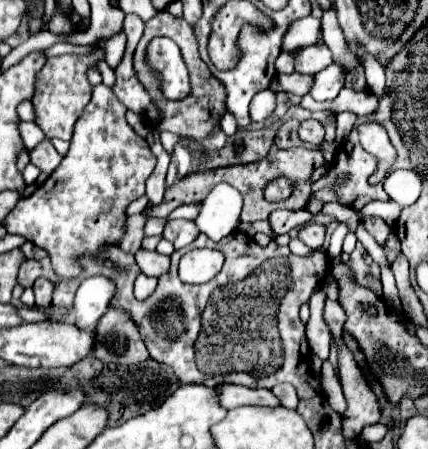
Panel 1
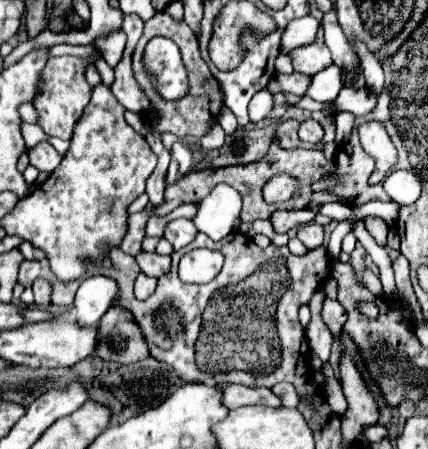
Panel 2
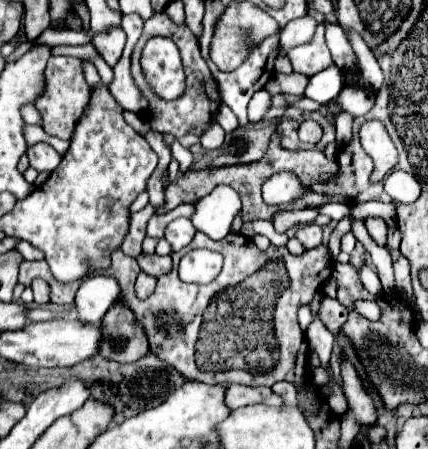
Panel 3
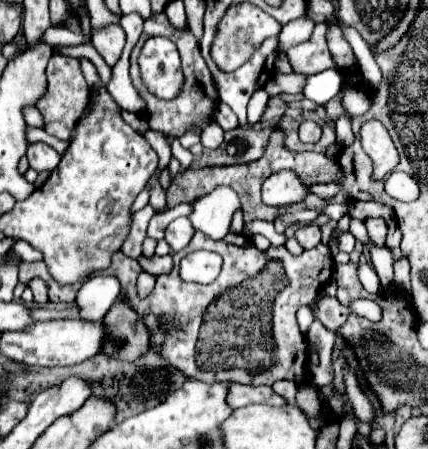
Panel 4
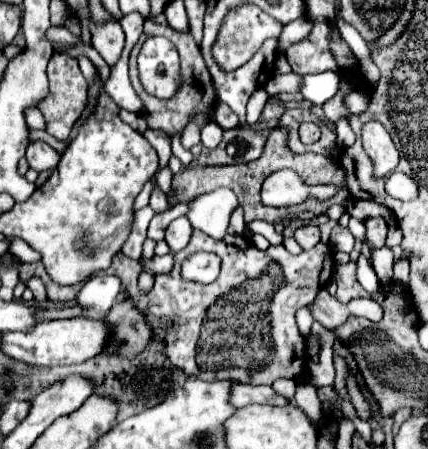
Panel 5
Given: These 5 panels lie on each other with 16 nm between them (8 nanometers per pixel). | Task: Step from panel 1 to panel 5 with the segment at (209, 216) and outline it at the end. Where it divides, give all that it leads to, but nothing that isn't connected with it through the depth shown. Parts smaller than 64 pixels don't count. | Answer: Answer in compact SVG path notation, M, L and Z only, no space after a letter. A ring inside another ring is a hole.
M218 188L210 194L196 196L196 200L190 200L186 204L188 204L186 216L192 228L198 228L208 236L220 240L226 236L230 212L238 206L238 200L232 190Z

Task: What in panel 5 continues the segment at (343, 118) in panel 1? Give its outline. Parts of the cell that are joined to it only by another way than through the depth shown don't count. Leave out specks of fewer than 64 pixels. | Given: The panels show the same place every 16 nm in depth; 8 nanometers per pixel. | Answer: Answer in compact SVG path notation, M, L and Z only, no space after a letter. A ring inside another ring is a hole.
M340 120L336 124L336 146L338 148L348 148L348 146L354 144L354 140L356 140L356 134L352 132L350 124L346 120Z

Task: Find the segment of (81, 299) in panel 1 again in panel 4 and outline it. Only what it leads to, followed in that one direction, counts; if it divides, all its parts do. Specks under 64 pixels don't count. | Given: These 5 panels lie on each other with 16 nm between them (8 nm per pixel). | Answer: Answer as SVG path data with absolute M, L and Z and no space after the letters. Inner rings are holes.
M94 274L88 278L78 296L76 304L80 308L80 318L84 320L102 320L110 306L114 304L116 296L120 294L120 280L116 282L114 276L108 274Z

